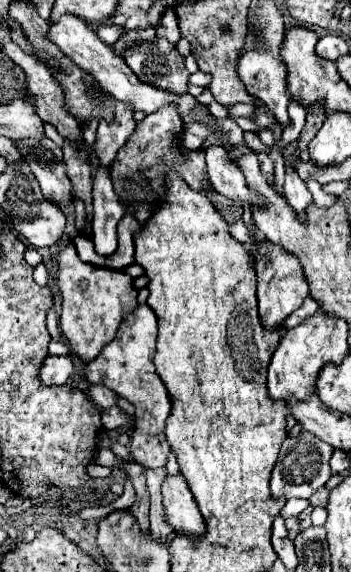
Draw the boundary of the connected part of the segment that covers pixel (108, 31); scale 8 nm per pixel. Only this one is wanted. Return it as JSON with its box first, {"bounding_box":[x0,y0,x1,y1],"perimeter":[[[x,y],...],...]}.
{"bounding_box":[97,24,123,46],"perimeter":[[[111,24],[111,26],[103,26],[103,28],[99,28],[97,34],[99,34],[99,38],[101,38],[105,44],[113,46],[113,44],[119,40],[119,36],[123,34],[123,28],[117,26],[117,24]]]}

